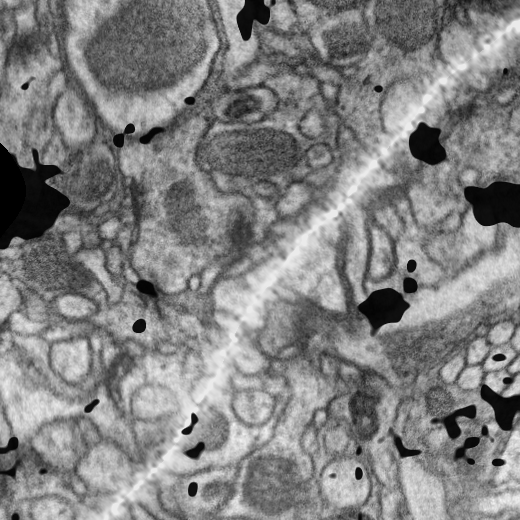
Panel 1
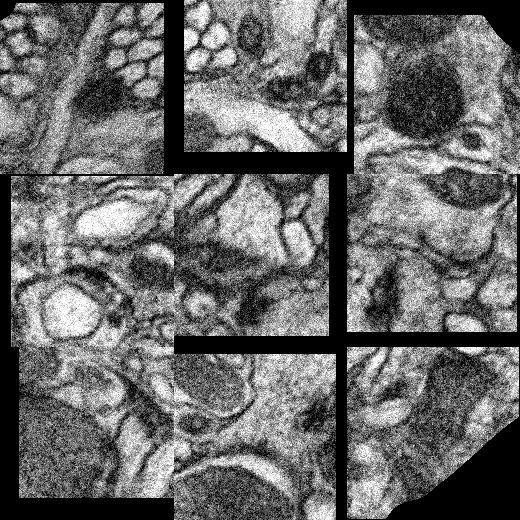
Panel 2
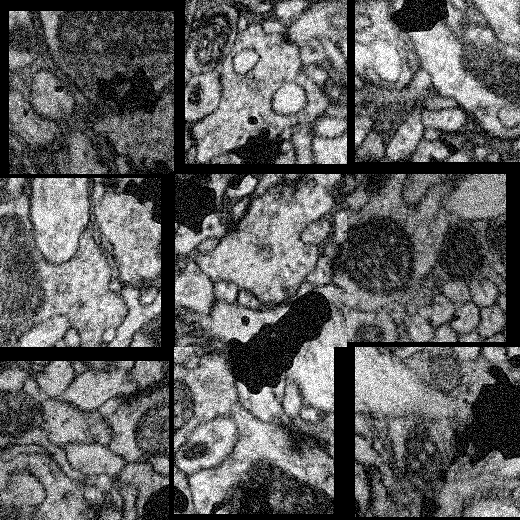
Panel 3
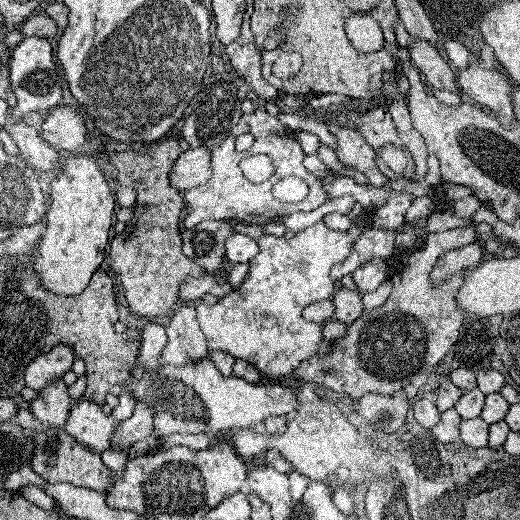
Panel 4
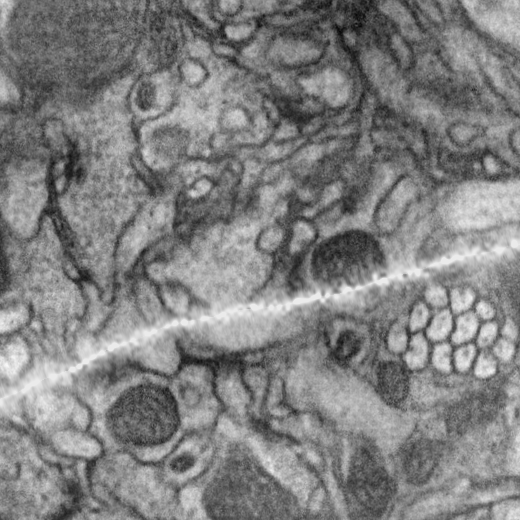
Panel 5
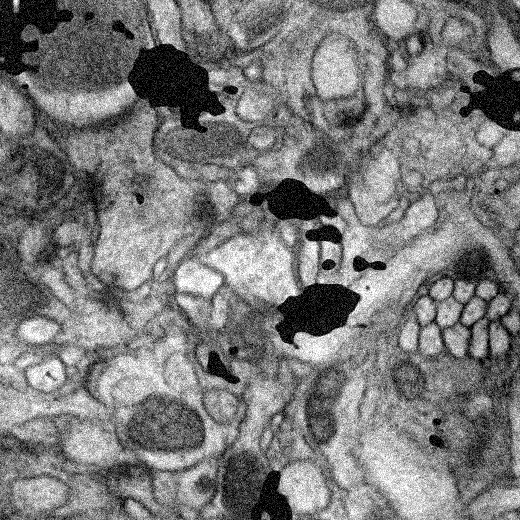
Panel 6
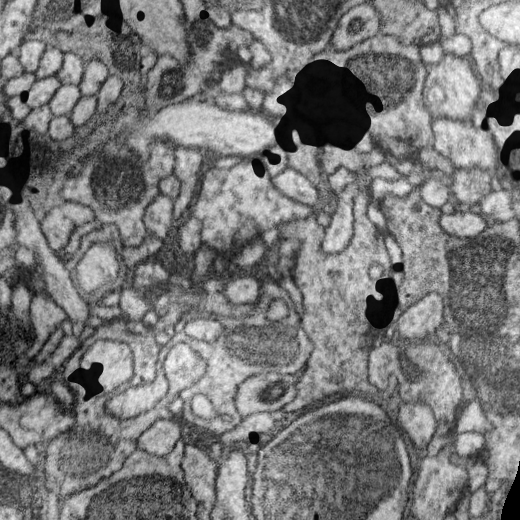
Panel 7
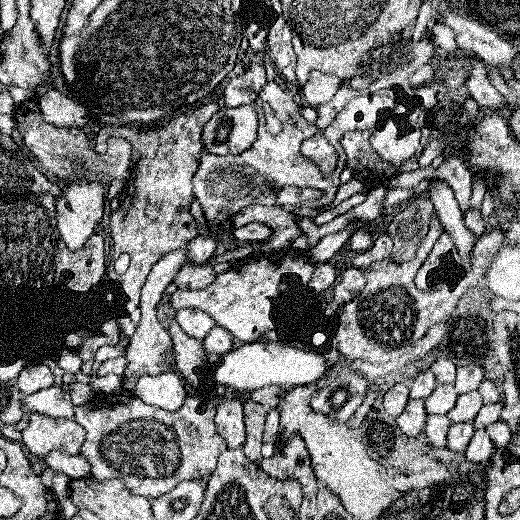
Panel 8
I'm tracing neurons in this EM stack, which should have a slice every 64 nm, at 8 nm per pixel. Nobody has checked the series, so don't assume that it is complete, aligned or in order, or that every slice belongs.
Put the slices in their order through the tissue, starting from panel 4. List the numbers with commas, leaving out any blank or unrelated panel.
4, 3, 5, 8, 7, 2, 6, 1

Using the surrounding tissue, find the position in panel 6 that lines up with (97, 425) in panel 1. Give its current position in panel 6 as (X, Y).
(79, 417)

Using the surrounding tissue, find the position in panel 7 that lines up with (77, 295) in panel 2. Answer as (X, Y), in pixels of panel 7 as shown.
(109, 347)

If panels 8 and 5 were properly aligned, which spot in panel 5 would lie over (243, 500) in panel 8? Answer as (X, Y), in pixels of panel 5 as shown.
(251, 459)

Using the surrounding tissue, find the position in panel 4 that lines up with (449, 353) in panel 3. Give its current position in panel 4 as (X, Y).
(430, 435)

